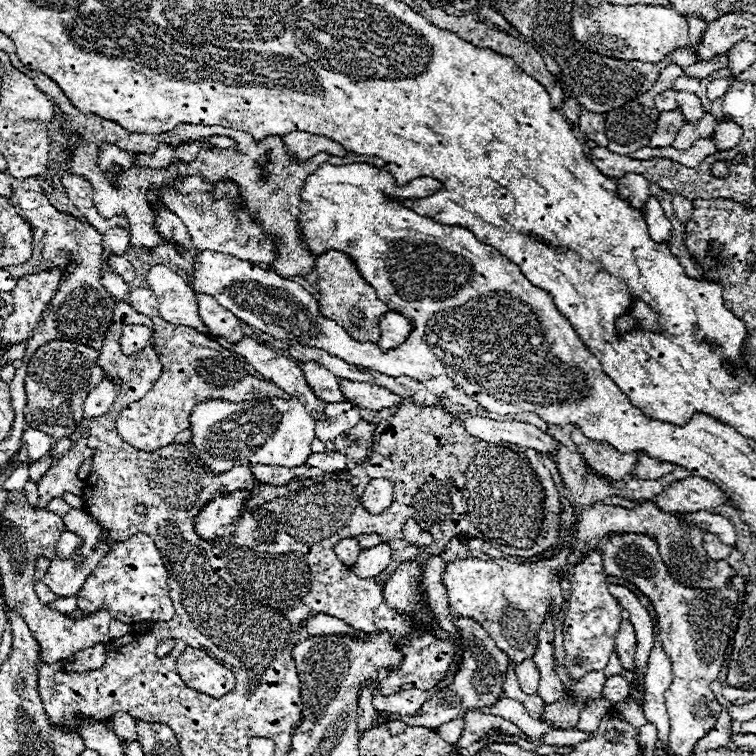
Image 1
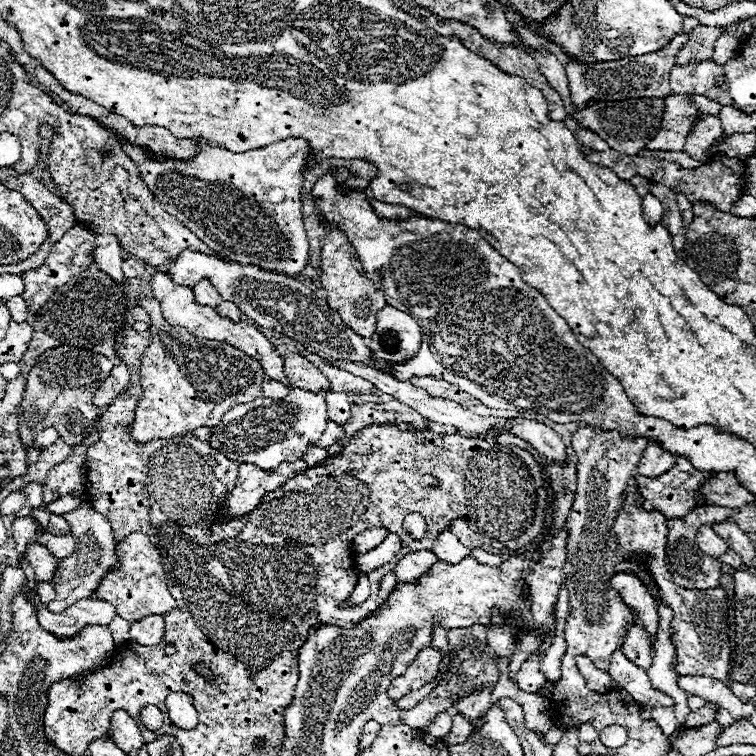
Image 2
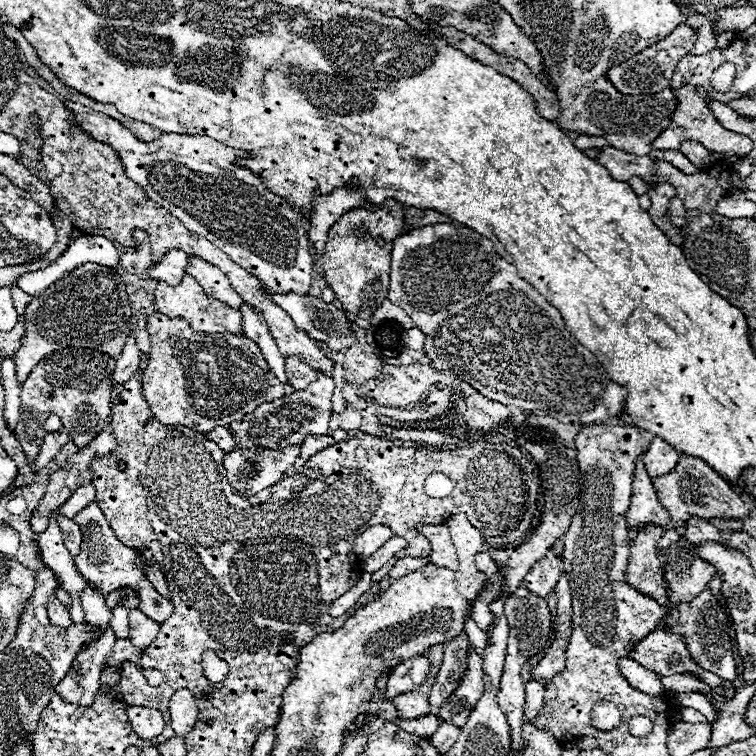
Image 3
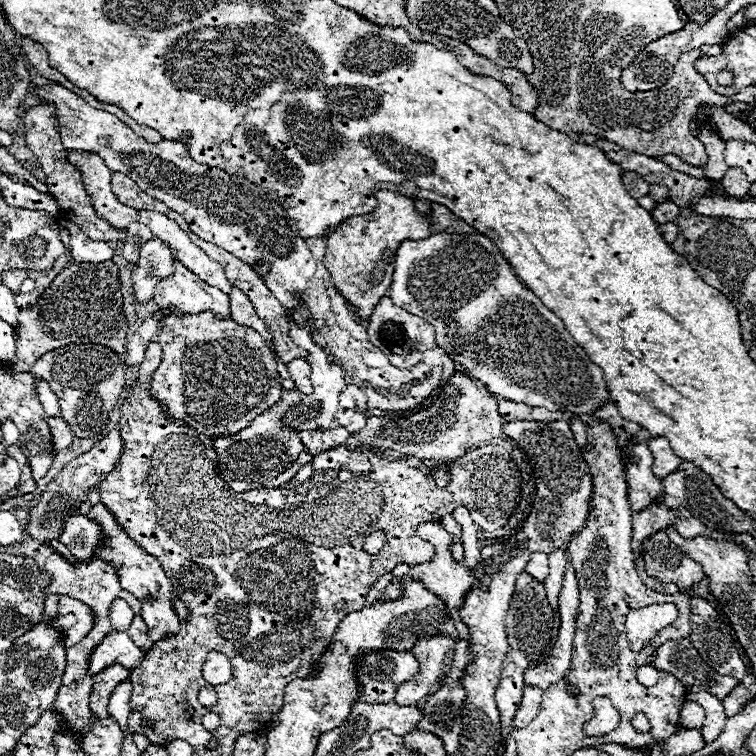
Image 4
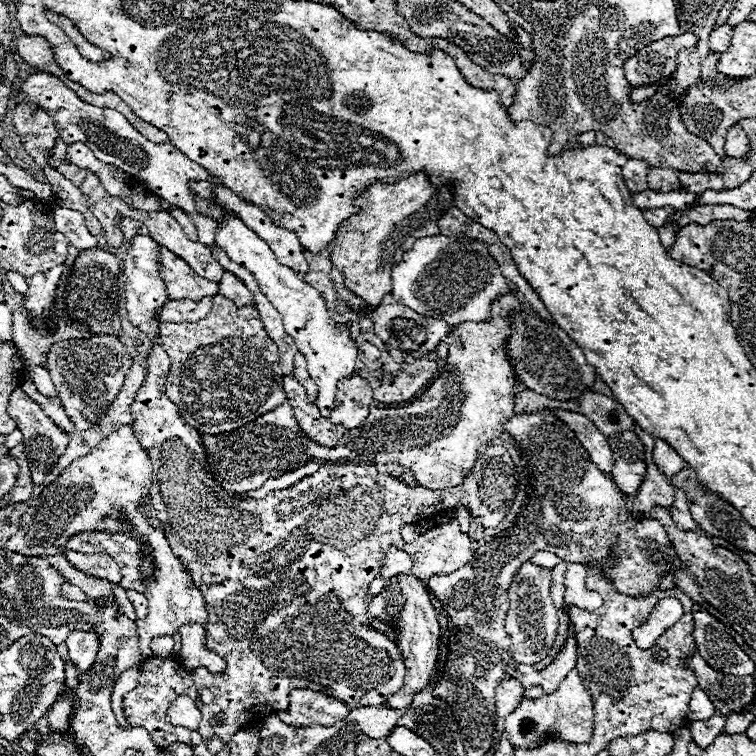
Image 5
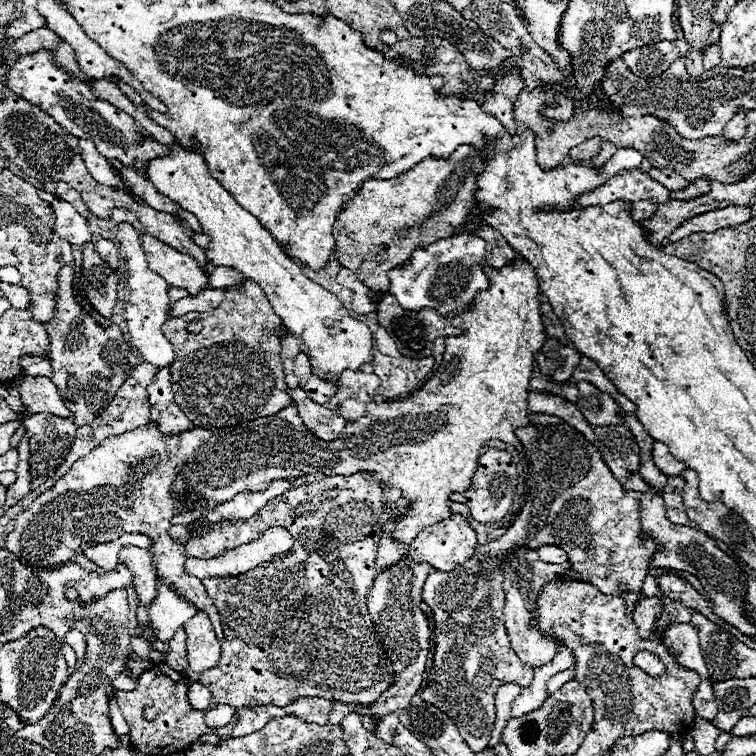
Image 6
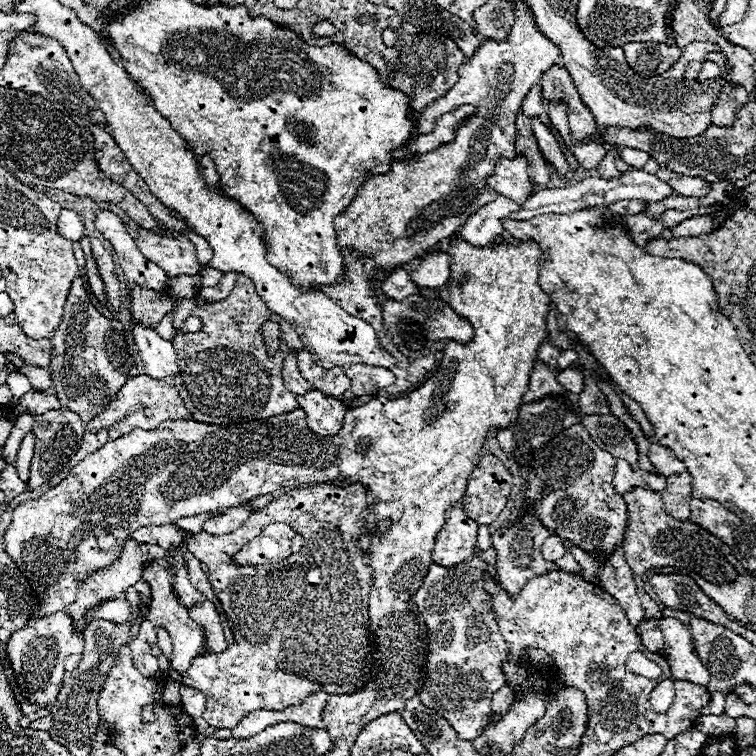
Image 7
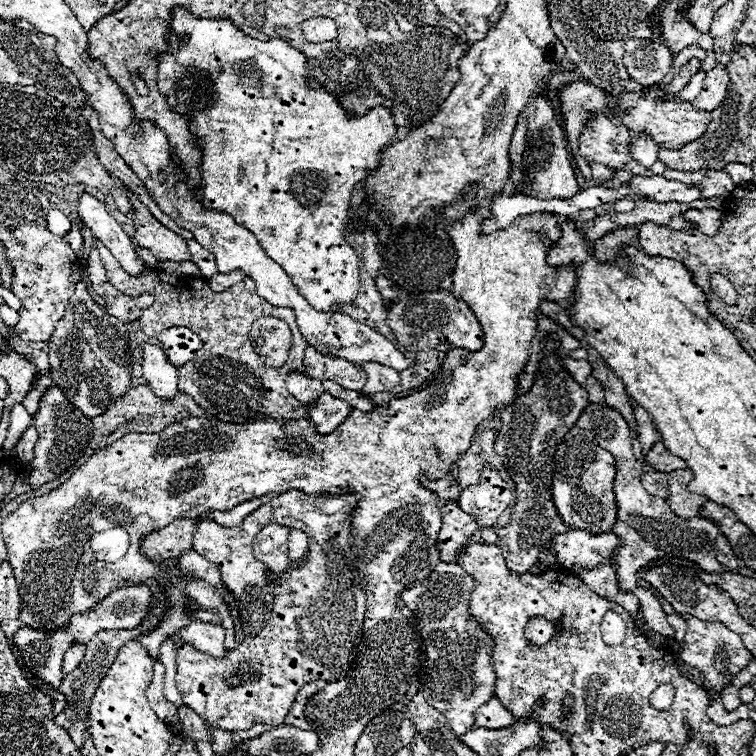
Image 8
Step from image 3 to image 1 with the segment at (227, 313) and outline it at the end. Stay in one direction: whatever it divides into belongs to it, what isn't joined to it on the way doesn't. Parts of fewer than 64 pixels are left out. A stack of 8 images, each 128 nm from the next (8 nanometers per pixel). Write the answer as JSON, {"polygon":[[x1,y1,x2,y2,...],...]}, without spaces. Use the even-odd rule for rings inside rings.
{"polygon":[[162,264,150,268,146,276,148,276,150,290,154,290,154,294,158,298,160,314,166,322,170,322,174,326,196,328,200,334,210,336,210,332,206,330,206,324,202,322,202,318,198,314,198,304,196,304,194,292,184,282,184,278,180,278,176,272,172,272,170,268,166,268],[216,336,216,338,212,338,212,340,216,340,220,346,224,346,226,350,234,350,234,352,238,352,240,356,244,356,264,378,268,378,270,382,274,382,276,386,280,386,282,390,286,390,286,394,290,394,290,396,294,396,294,398,298,398,308,410,310,410,310,414,314,414,314,418,316,420,324,420,324,414,322,414,322,410,324,410,324,402,322,400,318,400,316,398,316,394,310,390,310,386,306,384,306,380,304,380,304,374,302,374,302,370,296,366,296,362,294,360,288,360,284,354,278,354,276,350,272,350,270,346,266,346,266,344,262,344,262,342,258,342,256,338,250,338,250,336,244,336,244,340,240,340,240,342,236,342,236,344,232,344,232,342,228,342,226,338,222,338,222,336]]}

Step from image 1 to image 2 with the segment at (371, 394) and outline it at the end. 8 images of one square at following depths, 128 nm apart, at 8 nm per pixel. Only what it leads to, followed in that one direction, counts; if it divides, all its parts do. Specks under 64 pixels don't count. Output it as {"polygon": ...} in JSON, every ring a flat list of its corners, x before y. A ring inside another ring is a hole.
{"polygon":[[300,346,300,354,308,362,318,366,318,370,322,370,322,374,326,374,326,378,330,380,330,388,332,390,336,390,336,392,340,392,340,390,344,390,344,392,360,392,360,394,378,392,380,394,380,390,376,390,368,380,364,380,360,376,354,376,354,374,350,374,346,370,340,370,340,368,336,368,332,364,326,364,326,358,318,356,316,352,308,352,306,348]]}

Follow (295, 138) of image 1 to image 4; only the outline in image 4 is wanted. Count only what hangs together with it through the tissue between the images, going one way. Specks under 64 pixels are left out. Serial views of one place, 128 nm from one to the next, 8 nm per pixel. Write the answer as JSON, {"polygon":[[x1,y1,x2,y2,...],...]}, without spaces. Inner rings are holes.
{"polygon":[[56,82,50,86,36,86,34,96,44,104,56,106,56,122,64,150,96,152,104,158,112,172,126,174,146,194,162,200,170,210,182,214,196,236,210,244,224,246,224,250,230,250,236,258,246,260,250,266,258,258,266,258,272,266,270,278,264,278,268,290,286,310,292,312,294,320,302,324,302,316,294,310,294,292,304,294,306,282,314,276,316,260,310,254,306,240,300,238,296,222,288,218,278,202,270,202,270,198,266,198,266,190,246,178,234,178,218,168,196,164,186,150,186,136,180,142,146,142,120,118,106,110,88,106,80,96]]}

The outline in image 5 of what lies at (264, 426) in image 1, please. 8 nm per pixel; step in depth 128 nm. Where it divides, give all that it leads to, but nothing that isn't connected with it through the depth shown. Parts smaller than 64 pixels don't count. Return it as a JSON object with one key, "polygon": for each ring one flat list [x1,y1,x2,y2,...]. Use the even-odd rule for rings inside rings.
{"polygon":[[190,180,188,188,196,194,196,198,194,198,196,210,204,216,210,216,210,218,218,220,218,232,216,232,216,238,214,238,214,244,218,248,222,248,230,260,238,262,240,266,244,266,246,270,252,272,252,276,258,282,260,290,266,294,266,298,272,302,272,306,280,312,286,332,294,338,298,350,308,360,310,378,320,388,320,394,318,394,318,400,316,400,318,410,322,410,322,416,328,418,332,408,334,408,336,382,354,374,354,362,360,354,356,342,350,336,350,326,336,324,334,318,330,316,328,308,326,308,326,300,322,298,322,294,316,288,312,288,308,282,300,280,298,274,292,268,278,264,278,260,274,258,274,252,270,250,270,246,260,236,256,236,234,212,226,212,222,206,214,204,212,182,208,182,208,180]]}

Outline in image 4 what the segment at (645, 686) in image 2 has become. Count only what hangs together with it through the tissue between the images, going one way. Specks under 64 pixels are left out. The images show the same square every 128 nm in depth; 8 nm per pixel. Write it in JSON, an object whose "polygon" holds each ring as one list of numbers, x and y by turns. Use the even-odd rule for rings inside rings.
{"polygon":[[644,666,644,668,640,668,640,672,638,672,638,680,646,687,654,686,658,682,659,677,660,672,652,668,652,666]]}

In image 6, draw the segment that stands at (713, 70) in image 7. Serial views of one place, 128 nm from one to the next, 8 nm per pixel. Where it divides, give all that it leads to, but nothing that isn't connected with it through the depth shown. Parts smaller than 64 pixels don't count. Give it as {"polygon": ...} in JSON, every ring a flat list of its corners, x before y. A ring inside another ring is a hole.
{"polygon":[[714,44,704,54,704,70,712,70,718,64,720,64,720,48,718,48,718,44]]}

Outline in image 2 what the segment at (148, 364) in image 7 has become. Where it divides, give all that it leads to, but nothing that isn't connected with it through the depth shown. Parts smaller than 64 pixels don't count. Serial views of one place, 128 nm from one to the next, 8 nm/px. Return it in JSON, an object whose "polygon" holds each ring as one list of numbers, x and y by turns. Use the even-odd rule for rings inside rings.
{"polygon":[[184,250,172,262,172,270,168,270,168,274,174,280,174,284,184,284,190,288,198,280,210,278,210,282,218,286,222,298,230,298,230,302,244,310,244,314,250,316,262,328,280,330,286,338,300,342,308,350,318,350,318,354,322,352,330,358,368,364,370,350,364,344,364,338,354,336,354,330,342,324,338,312,332,312,326,300,316,298,310,288,306,288,302,282,294,282,294,278,262,272,258,270,258,266,240,266,238,262,208,258,190,250]]}

